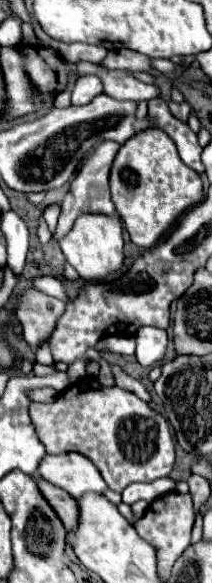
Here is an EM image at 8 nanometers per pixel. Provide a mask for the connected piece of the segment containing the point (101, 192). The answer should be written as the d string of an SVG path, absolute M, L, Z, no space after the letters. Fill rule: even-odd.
M102 141L82 163L76 179L72 181L70 185L70 191L66 193L64 201L62 201L62 213L60 213L60 219L58 219L58 225L56 225L56 231L52 235L52 239L58 243L74 225L74 221L84 215L84 213L102 213L102 215L116 215L116 209L114 209L114 203L110 199L110 189L108 189L108 175L110 175L110 167L112 167L112 161L116 157L120 149L120 143L116 141Z

